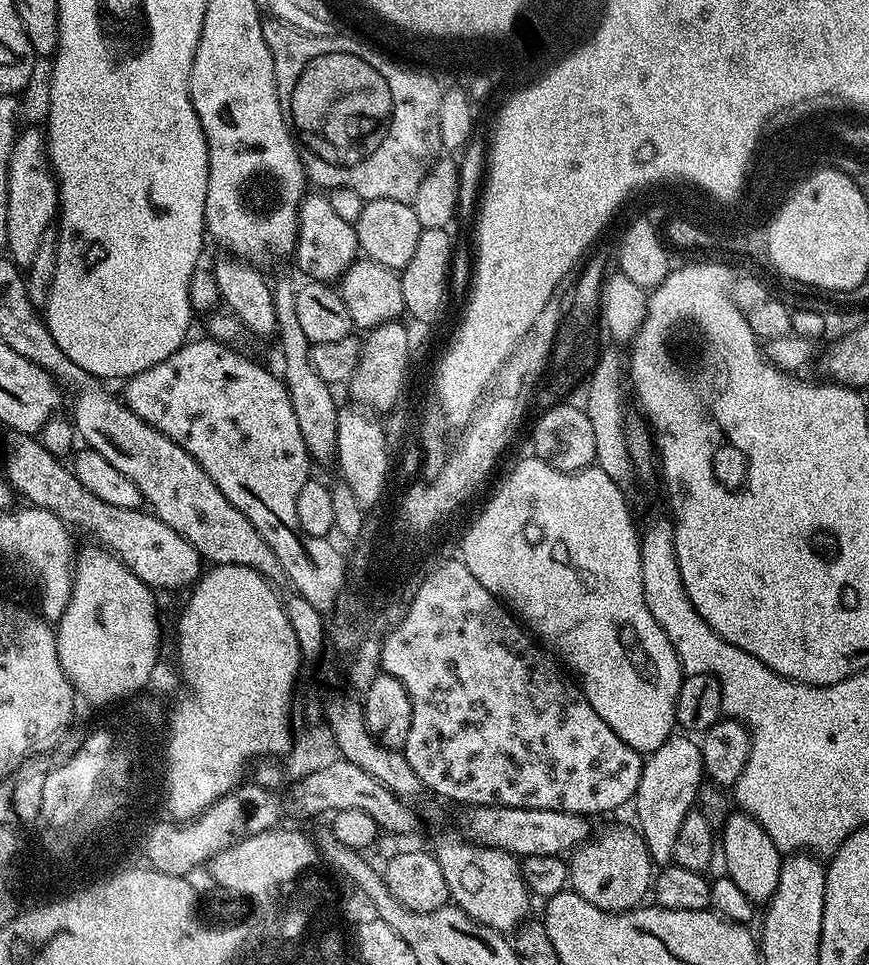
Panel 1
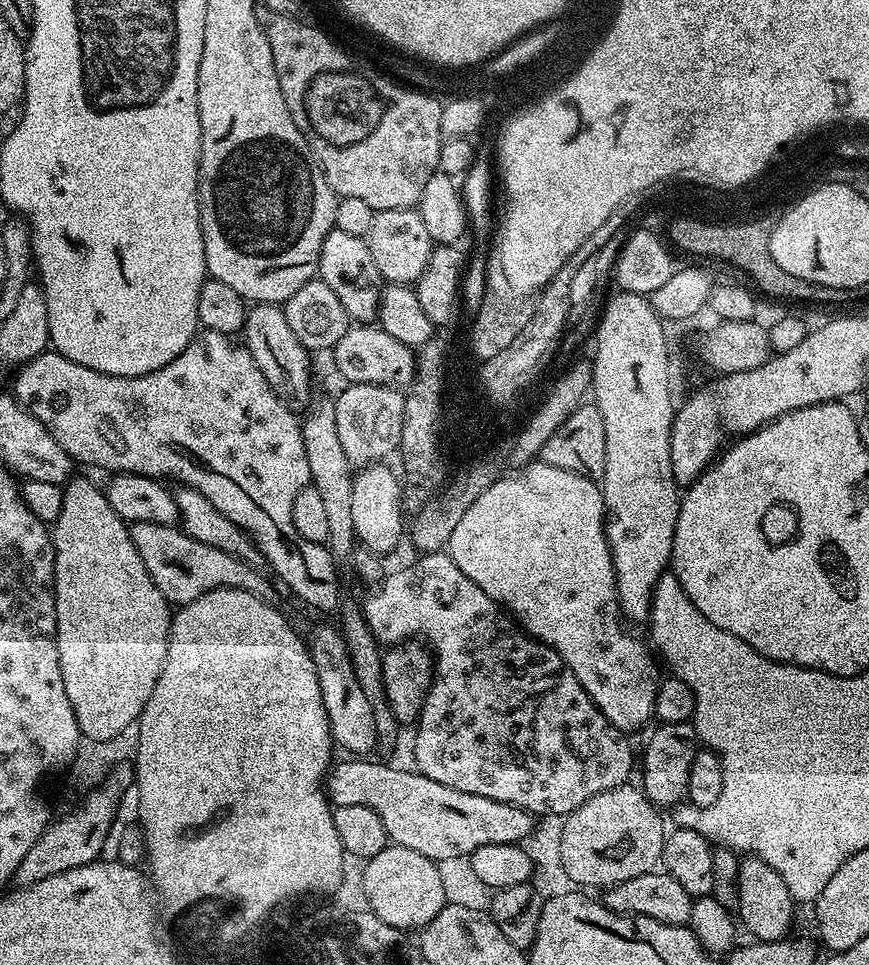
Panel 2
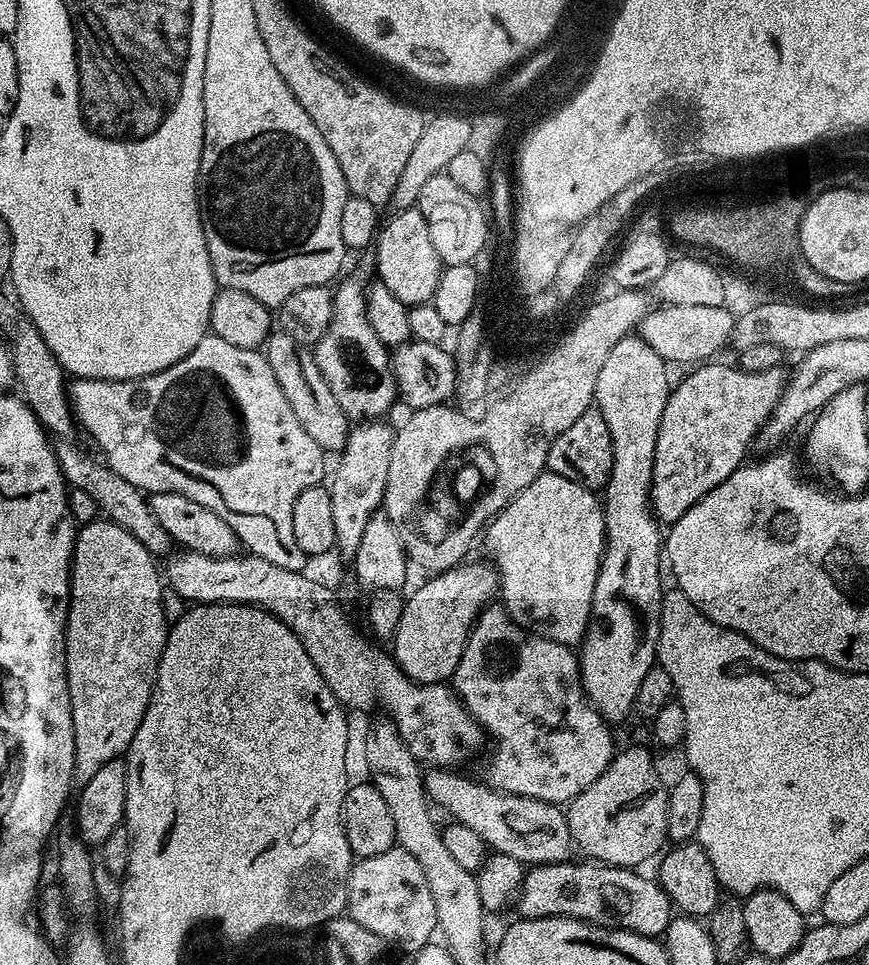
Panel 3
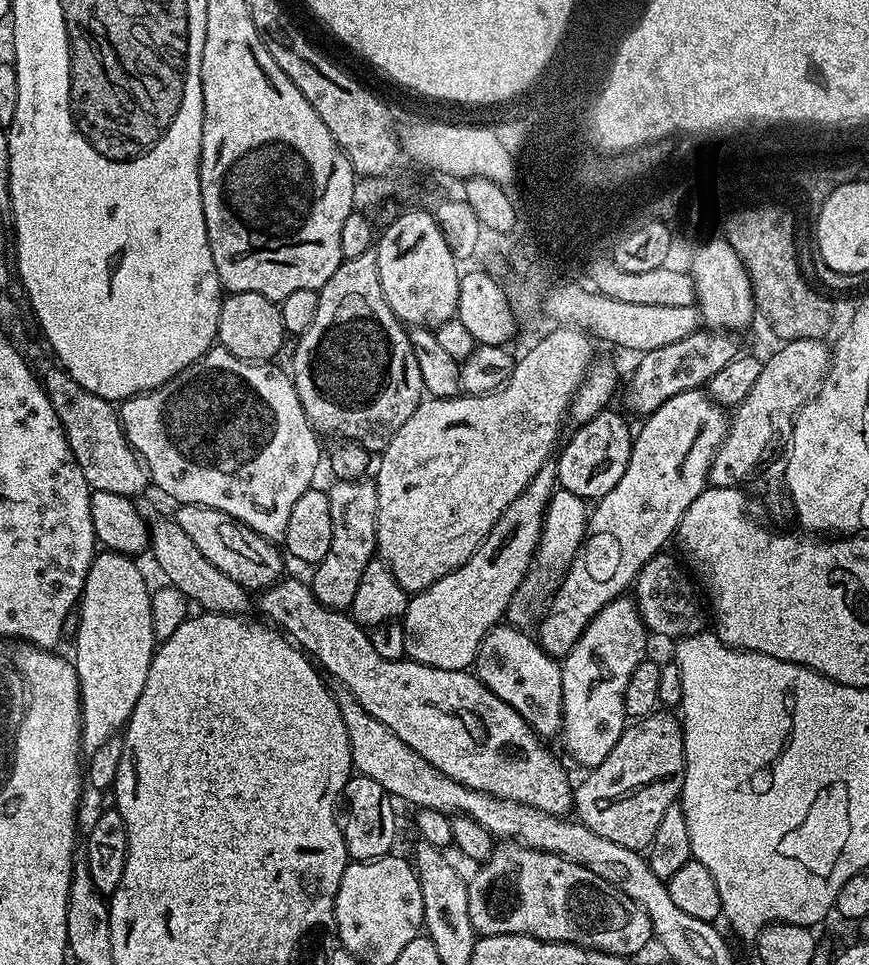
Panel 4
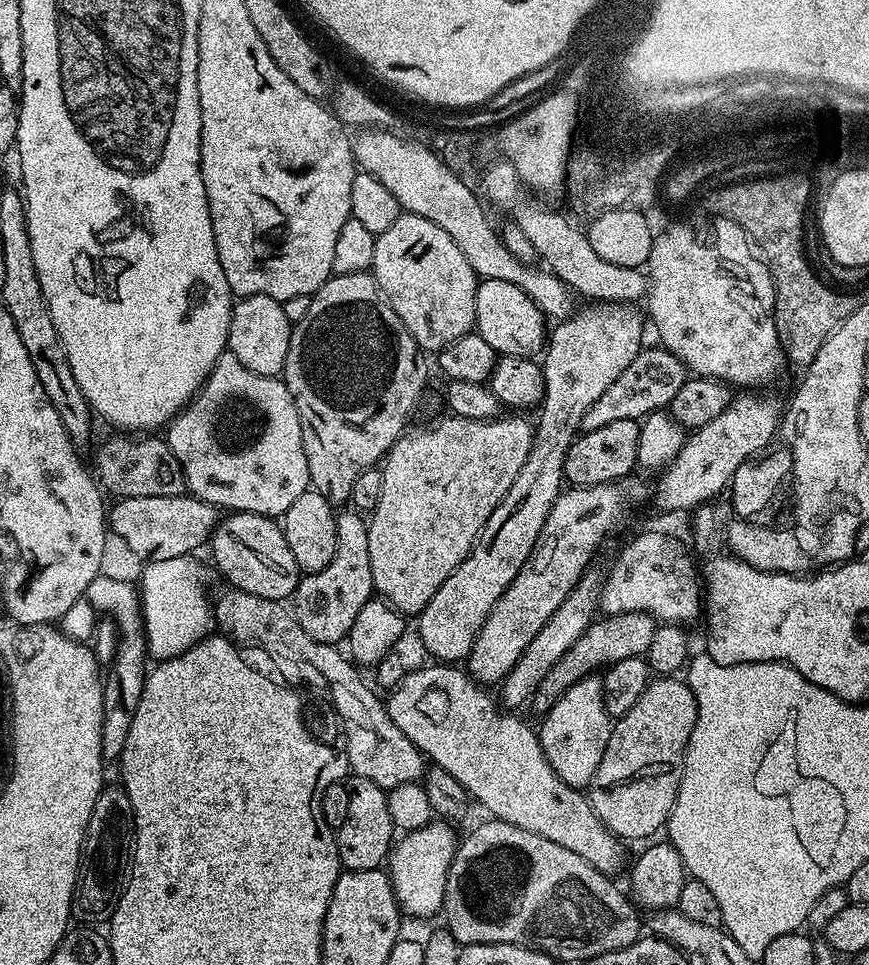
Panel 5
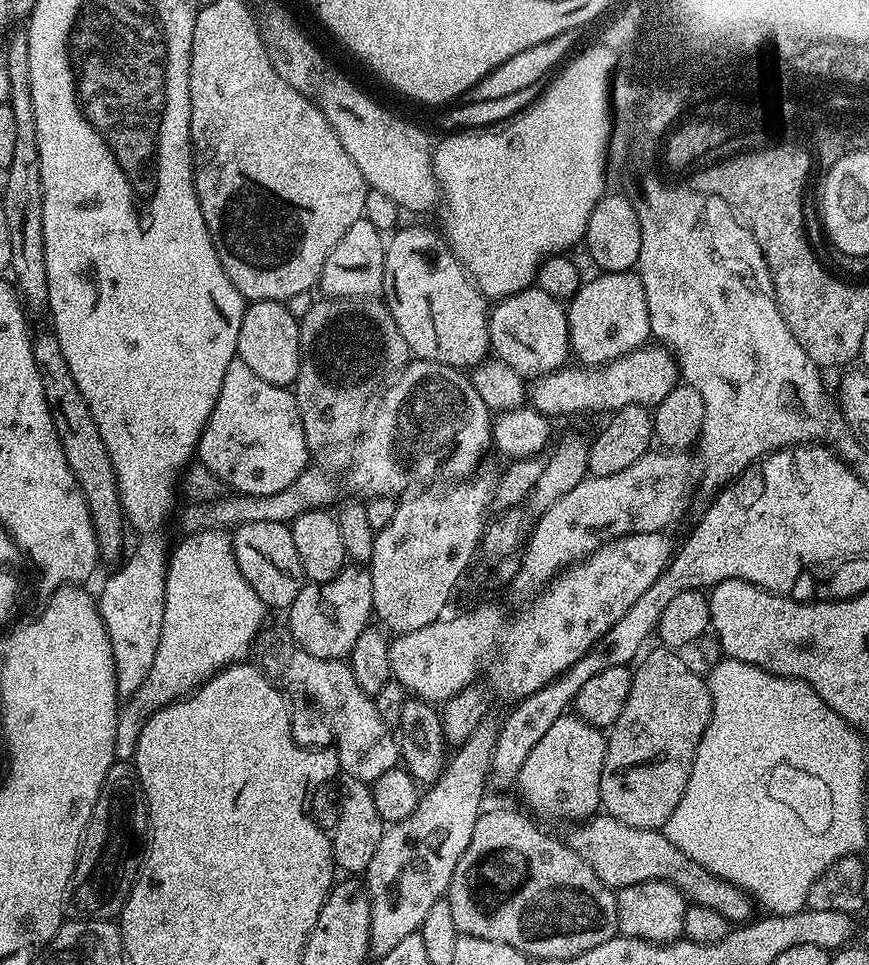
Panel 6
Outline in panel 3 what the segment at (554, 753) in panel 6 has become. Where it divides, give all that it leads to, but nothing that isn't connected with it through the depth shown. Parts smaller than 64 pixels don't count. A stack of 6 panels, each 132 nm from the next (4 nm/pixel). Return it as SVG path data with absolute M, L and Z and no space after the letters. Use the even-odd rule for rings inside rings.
M639 335L624 336L606 354L602 370L598 370L598 386L594 397L612 439L612 469L608 485L602 490L604 510L604 554L600 557L600 573L594 582L592 613L588 629L578 645L580 685L588 701L609 725L633 715L634 694L646 670L657 663L656 647L660 633L660 564L662 568L662 528L652 510L652 471L654 470L654 446L658 438L658 426L662 422L662 410L666 410L670 383L669 365Z

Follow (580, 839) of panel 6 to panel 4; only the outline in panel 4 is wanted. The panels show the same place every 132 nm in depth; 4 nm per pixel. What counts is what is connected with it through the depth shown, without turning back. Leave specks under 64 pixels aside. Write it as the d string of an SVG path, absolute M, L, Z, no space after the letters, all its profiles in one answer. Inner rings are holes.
M281 578L259 593L260 608L269 616L267 619L314 658L315 663L329 677L332 675L343 691L349 692L375 720L402 738L410 750L422 754L426 762L442 770L442 774L454 778L454 782L462 782L470 790L482 790L499 800L522 802L561 818L573 811L574 784L568 781L567 770L556 761L555 754L544 745L547 743L537 736L526 718L522 718L514 706L502 702L502 698L491 692L475 674L468 670L438 670L407 658L381 658L374 650L371 635L354 623L347 611L322 606L305 581L303 584L300 580L288 579Z

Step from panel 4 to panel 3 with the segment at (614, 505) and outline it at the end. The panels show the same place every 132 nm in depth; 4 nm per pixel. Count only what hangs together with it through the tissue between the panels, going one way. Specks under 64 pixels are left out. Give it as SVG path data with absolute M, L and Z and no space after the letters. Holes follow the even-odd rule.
M704 362L693 367L680 385L668 393L666 410L662 410L662 422L658 426L658 438L654 446L654 470L652 471L652 510L661 525L670 526L694 502L701 500L714 486L726 482L734 470L745 463L748 447L753 447L756 433L768 421L778 398L784 389L786 372L783 367L774 370L748 372L739 366Z

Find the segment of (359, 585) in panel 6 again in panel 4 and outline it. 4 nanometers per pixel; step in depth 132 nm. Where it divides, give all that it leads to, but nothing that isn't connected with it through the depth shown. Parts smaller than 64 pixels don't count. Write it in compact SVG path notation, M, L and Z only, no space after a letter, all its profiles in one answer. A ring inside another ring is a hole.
M371 479L336 480L333 488L327 489L330 498L330 523L334 535L330 537L330 550L326 558L311 569L310 587L318 602L327 608L351 609L354 593L366 566L377 555L376 535L378 534L378 494Z

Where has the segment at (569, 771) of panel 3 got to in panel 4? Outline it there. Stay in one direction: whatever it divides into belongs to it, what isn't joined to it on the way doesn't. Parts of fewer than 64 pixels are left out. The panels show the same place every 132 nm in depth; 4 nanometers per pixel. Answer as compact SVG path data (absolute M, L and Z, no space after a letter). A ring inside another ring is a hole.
M501 622L491 628L482 638L476 652L474 674L502 702L514 706L522 718L536 731L537 736L549 738L556 736L562 722L562 670L561 661L542 650L539 640L527 631L507 622Z

